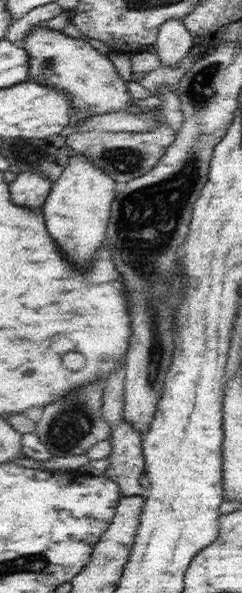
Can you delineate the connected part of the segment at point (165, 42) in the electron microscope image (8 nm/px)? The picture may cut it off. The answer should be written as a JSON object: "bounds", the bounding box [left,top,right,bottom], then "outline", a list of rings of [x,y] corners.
{"bounds":[153,18,193,66],"outline":[[[171,18],[161,25],[153,44],[163,66],[177,65],[193,48],[190,31],[182,19]]]}

